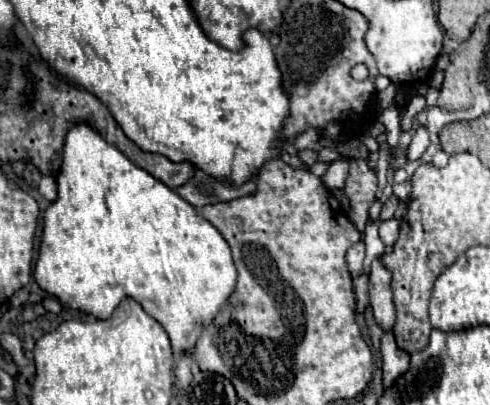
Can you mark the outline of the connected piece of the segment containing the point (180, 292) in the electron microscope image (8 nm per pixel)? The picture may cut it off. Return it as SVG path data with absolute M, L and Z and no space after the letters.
M77 124L67 132L63 164L57 174L57 200L49 204L43 216L39 258L33 276L45 292L63 304L101 320L113 314L123 296L131 296L165 328L173 354L193 350L203 326L227 302L237 280L229 244L217 228L197 216L195 208L173 188L167 188L161 180L155 180L155 176L127 160L115 146L109 146L89 124Z

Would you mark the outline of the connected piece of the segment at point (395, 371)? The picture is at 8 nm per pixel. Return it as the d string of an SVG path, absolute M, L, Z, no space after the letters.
M383 330L381 354L383 354L383 386L389 388L395 382L395 378L399 378L409 368L409 354L397 348L391 330Z

